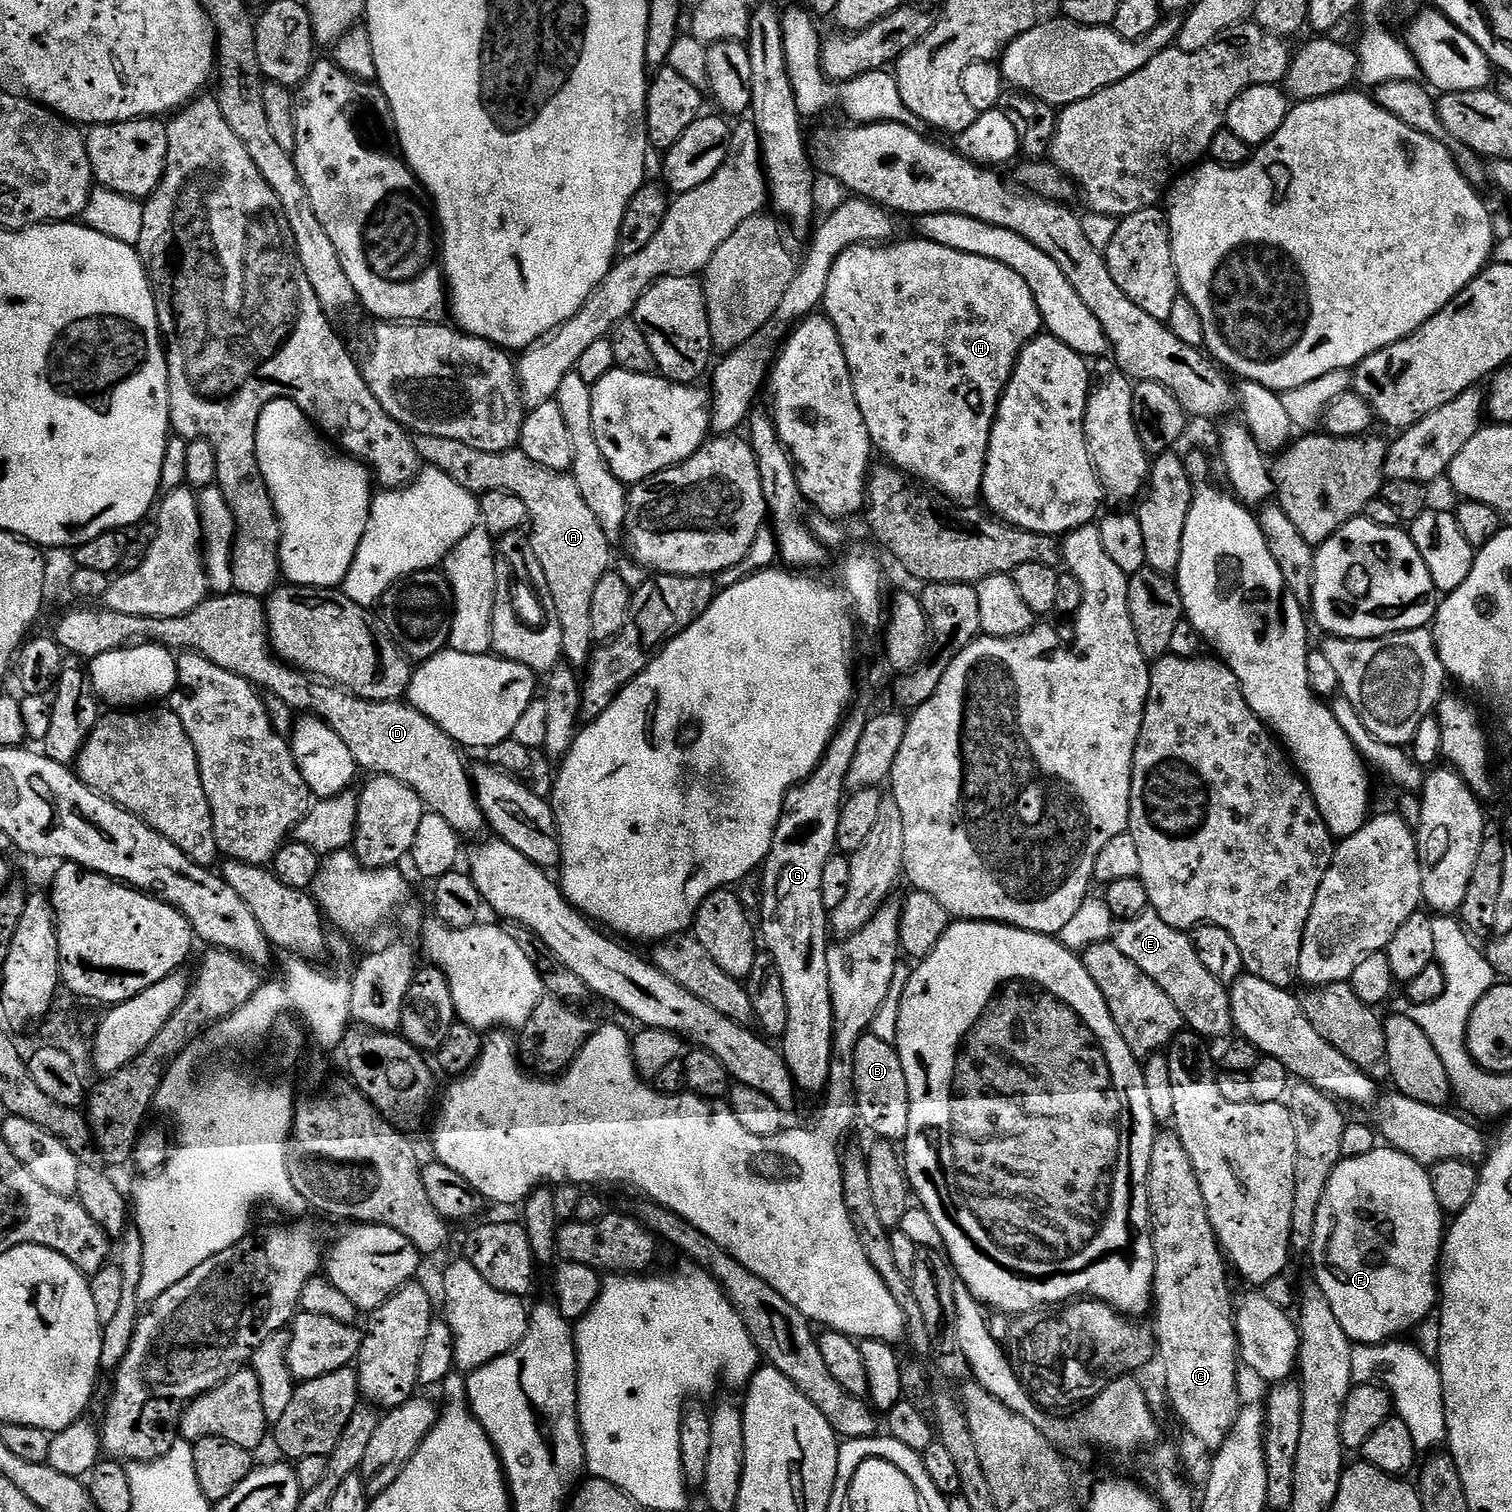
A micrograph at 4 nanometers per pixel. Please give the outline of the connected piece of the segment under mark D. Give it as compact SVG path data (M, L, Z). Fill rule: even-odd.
M235 590L226 596L209 595L207 600L202 601L194 610L182 614L178 618L162 618L161 616L135 616L134 614L118 614L114 610L103 606L76 606L73 612L68 612L56 624L54 638L60 643L68 656L79 656L85 662L91 662L98 658L98 654L110 654L110 650L119 648L131 648L137 644L160 644L164 648L170 648L177 653L197 652L200 656L216 666L222 666L222 670L230 670L230 674L238 674L246 678L257 689L265 693L277 695L286 702L286 706L300 714L311 714L324 720L350 746L350 754L354 754L357 765L365 768L365 773L378 776L398 778L398 782L406 782L422 798L425 809L434 814L442 814L450 826L461 834L467 832L485 831L484 815L476 801L476 790L472 786L469 765L464 765L460 757L461 749L455 740L452 740L440 729L426 714L422 714L417 708L413 708L407 702L399 700L387 700L386 702L374 702L373 700L360 700L344 688L337 688L335 684L329 684L317 677L309 676L307 672L293 668L292 665L281 660L272 650L272 642L268 638L268 613L266 604L259 596L247 596Z

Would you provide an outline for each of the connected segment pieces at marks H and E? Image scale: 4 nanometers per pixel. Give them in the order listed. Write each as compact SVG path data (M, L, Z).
M923 238L915 239L904 240L901 244L855 244L847 248L830 270L830 282L826 282L822 312L838 330L838 338L842 342L842 350L846 354L854 382L854 398L858 398L858 410L862 410L862 418L866 418L866 430L870 430L873 449L879 455L881 452L888 459L885 461L891 467L900 469L905 476L927 486L933 493L941 492L936 494L945 501L964 506L975 501L972 499L975 496L977 499L984 487L986 454L996 421L996 411L1004 396L1004 387L1012 381L1021 350L1035 336L1041 335L1038 302L1034 302L1034 294L1030 294L1030 286L1026 286L1026 282L1020 275L1014 274L1010 266L1002 266L1002 262L994 262L990 258L978 258L978 254L962 254L962 250L950 250Z
M1151 910L1138 918L1121 920L1114 929L1114 942L1142 974L1154 978L1166 994L1170 994L1170 1002L1182 1014L1185 1025L1198 1036L1209 1041L1220 1040L1223 1036L1231 1037L1234 1032L1232 1022L1232 997L1229 989L1198 959L1192 945L1192 937L1188 932L1179 932L1174 926L1166 926L1162 918Z

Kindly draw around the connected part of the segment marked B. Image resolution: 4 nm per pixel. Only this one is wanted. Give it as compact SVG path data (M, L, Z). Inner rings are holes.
M871 1034L860 1037L858 1046L854 1046L854 1086L859 1123L864 1123L873 1132L873 1137L903 1141L910 1126L910 1094L906 1086L906 1074L902 1070L902 1058L893 1041Z

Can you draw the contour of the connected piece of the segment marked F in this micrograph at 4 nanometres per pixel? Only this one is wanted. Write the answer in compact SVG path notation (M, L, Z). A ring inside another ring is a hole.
M1377 1146L1370 1154L1362 1154L1362 1158L1341 1159L1334 1174L1330 1174L1330 1182L1326 1182L1326 1194L1322 1194L1322 1202L1318 1205L1318 1222L1314 1222L1310 1257L1312 1256L1312 1268L1316 1271L1314 1282L1322 1290L1322 1294L1326 1294L1326 1302L1330 1302L1330 1307L1334 1309L1334 1318L1338 1318L1342 1330L1346 1330L1353 1345L1395 1341L1403 1337L1400 1336L1403 1332L1418 1327L1431 1312L1433 1315L1438 1304L1438 1269L1445 1235L1446 1213L1438 1206L1438 1198L1434 1198L1432 1177L1425 1165L1414 1162L1414 1158L1387 1146Z

